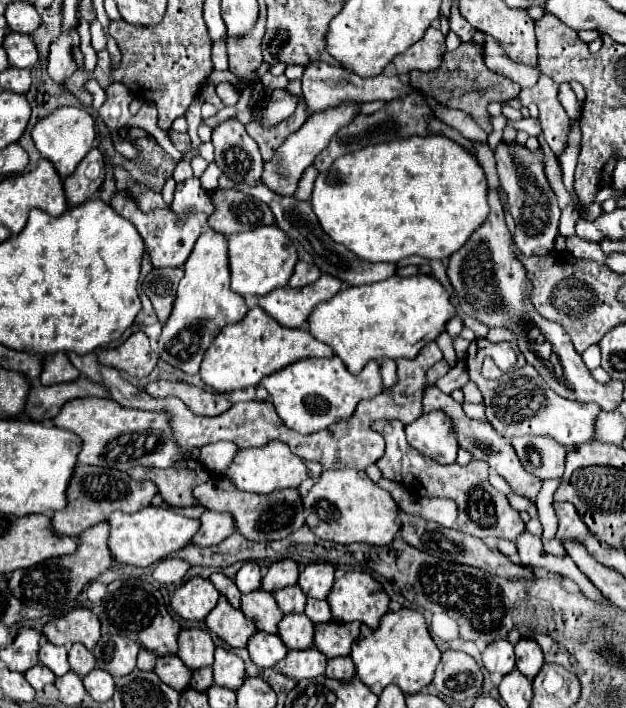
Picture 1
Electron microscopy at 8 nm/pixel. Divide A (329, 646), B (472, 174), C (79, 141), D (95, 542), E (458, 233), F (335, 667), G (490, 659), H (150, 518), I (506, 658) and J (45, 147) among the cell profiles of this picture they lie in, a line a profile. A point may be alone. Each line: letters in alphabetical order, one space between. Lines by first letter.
A
B E
C J
D
F
G I
H

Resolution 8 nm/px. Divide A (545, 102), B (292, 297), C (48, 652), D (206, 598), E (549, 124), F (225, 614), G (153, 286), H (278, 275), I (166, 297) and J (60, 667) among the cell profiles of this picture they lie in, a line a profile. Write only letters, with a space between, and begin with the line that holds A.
A E
B
C J
D
F
G I
H

